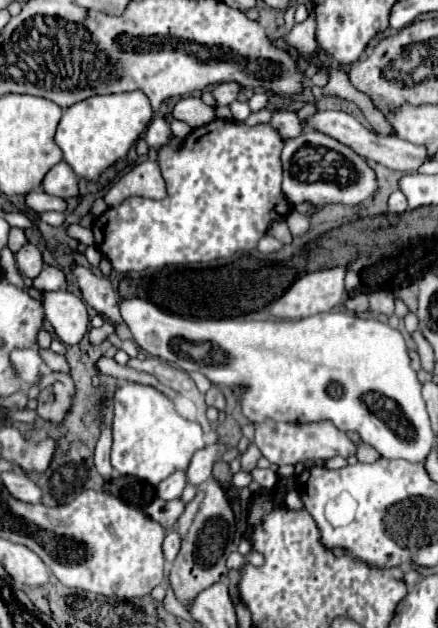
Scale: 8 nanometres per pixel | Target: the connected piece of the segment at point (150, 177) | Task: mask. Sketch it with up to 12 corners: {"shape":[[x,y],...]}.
{"shape":[[157,160],[133,166],[107,194],[109,208],[125,198],[165,198]]}

